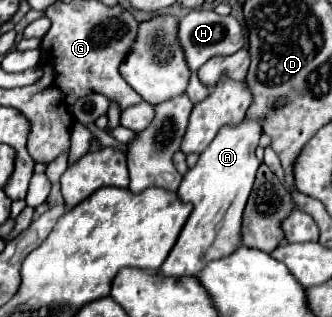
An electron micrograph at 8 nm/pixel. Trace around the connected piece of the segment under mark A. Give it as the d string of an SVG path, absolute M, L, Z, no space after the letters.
M243 120L221 128L219 136L215 136L215 140L201 152L197 164L183 176L177 194L183 202L193 204L193 212L185 222L177 244L161 266L163 274L193 276L207 262L225 258L241 246L241 216L261 164L255 156L261 134L263 128L257 120Z

